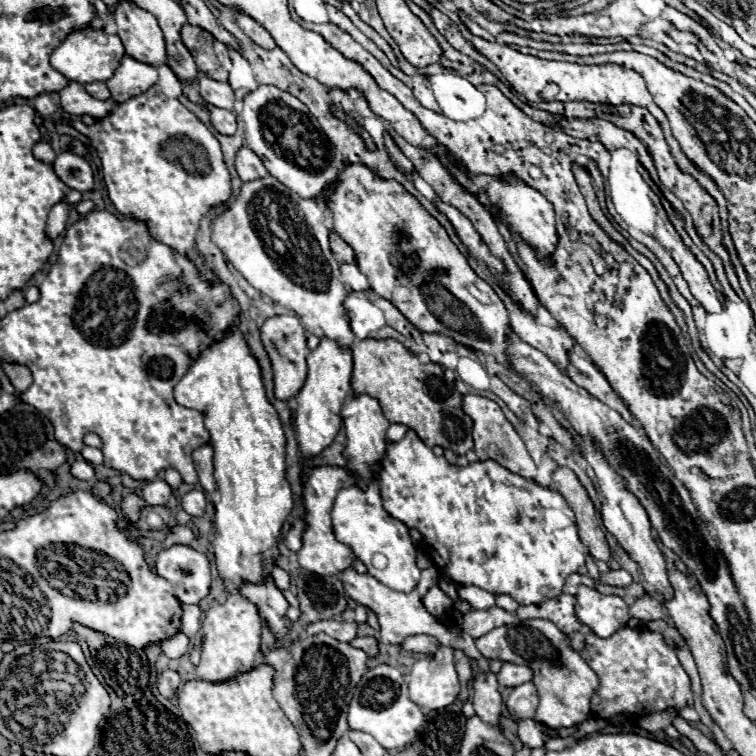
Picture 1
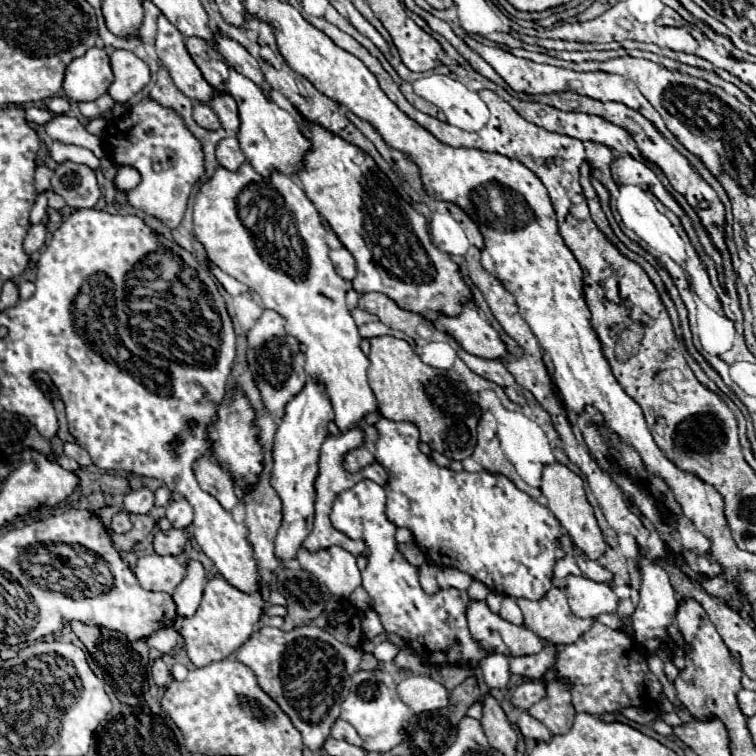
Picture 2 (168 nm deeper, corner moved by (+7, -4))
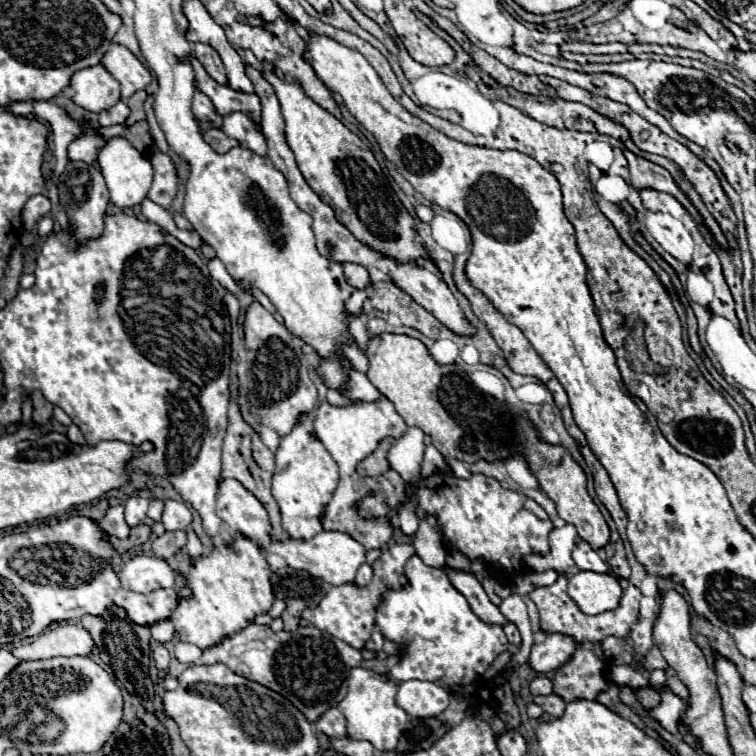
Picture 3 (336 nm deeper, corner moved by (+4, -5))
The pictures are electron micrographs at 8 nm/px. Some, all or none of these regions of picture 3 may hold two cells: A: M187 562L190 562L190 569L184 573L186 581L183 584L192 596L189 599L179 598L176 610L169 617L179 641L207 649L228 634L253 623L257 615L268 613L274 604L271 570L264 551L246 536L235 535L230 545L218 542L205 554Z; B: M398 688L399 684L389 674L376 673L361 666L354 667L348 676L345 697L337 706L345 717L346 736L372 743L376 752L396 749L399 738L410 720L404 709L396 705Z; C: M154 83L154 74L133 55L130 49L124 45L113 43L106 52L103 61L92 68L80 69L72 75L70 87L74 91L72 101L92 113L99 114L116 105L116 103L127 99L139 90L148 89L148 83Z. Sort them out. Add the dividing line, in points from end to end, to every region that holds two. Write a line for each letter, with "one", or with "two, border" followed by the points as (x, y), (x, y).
A: one
B: one
C: two, border (100, 64), (119, 83), (121, 99)

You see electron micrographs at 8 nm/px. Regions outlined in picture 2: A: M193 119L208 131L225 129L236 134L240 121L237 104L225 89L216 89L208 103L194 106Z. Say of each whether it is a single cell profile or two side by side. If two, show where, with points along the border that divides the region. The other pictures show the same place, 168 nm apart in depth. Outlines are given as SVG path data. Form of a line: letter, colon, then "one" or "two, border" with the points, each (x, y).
A: two, border (208, 103), (215, 112), (222, 128)

